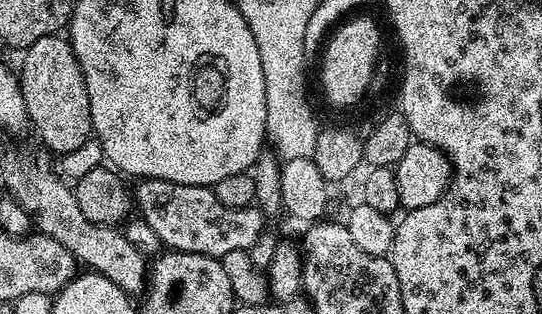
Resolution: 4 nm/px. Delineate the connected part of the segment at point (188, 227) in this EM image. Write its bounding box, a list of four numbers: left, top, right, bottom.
[132,178,264,260]

